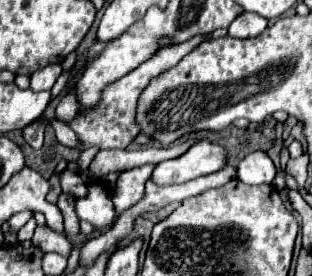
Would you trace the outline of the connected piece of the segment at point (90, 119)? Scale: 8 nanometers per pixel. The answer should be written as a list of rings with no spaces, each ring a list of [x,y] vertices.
[[[196,36],[196,38],[188,40],[186,44],[178,44],[174,48],[164,48],[162,52],[158,52],[158,56],[150,58],[146,64],[140,64],[140,68],[126,74],[126,78],[110,84],[110,88],[106,88],[106,92],[102,92],[102,108],[98,108],[98,112],[88,112],[84,118],[76,116],[78,104],[74,104],[74,92],[70,92],[56,108],[58,120],[74,120],[74,124],[70,124],[70,128],[78,134],[78,138],[82,142],[80,150],[86,150],[90,146],[126,148],[140,134],[140,128],[136,124],[136,106],[138,106],[140,94],[142,94],[142,88],[146,88],[150,84],[150,80],[154,80],[156,76],[174,68],[186,54],[190,54],[190,50],[200,46],[204,40],[210,40],[210,36]]]

